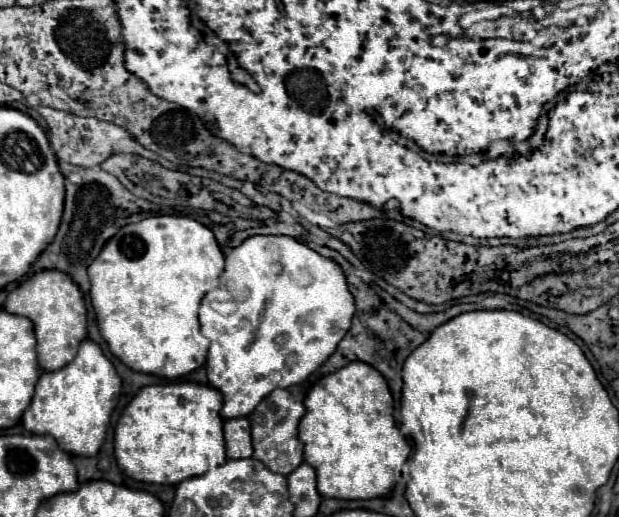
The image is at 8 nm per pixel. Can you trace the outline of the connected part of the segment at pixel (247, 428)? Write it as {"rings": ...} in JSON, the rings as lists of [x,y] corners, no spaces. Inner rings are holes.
{"rings":[[[247,418],[225,420],[223,434],[225,434],[227,458],[251,458],[251,454],[253,454],[251,424]]]}

